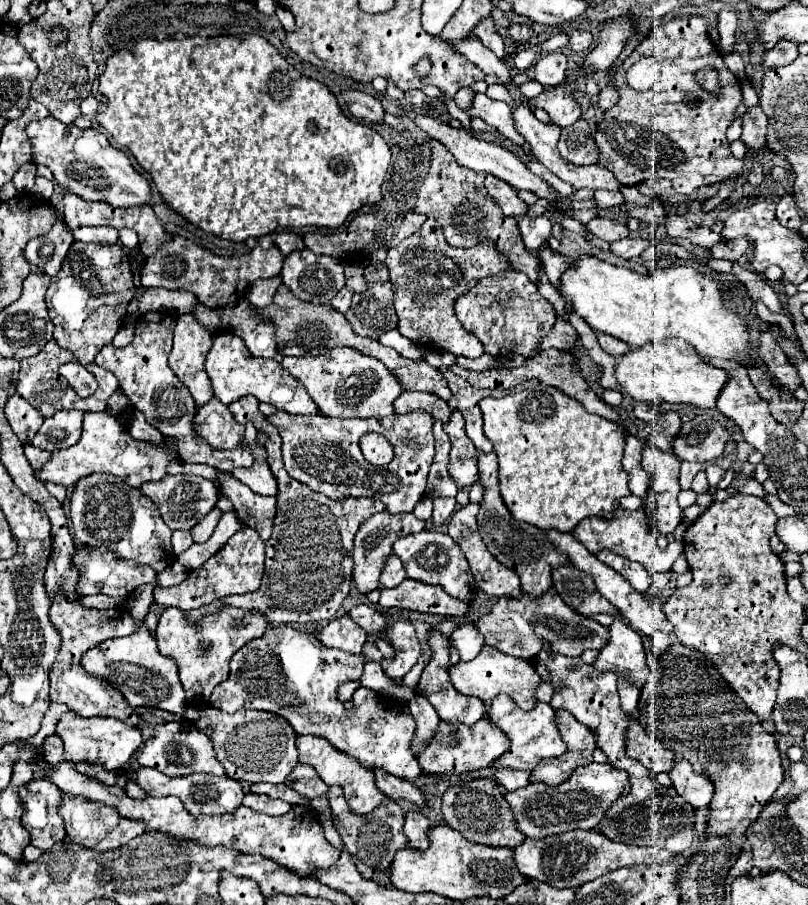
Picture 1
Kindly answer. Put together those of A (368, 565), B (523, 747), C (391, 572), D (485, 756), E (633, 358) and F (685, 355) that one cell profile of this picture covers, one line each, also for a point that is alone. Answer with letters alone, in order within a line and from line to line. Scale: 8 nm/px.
A
B
C
D
E F

